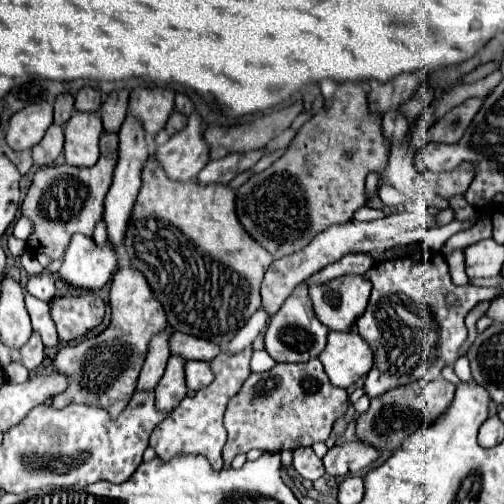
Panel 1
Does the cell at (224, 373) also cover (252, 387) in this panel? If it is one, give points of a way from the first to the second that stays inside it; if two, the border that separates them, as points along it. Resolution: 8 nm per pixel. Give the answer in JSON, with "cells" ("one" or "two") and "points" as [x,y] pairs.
{"cells":"two","points":[[224,462],[222,451],[228,436],[224,427],[224,413],[229,400],[239,392],[243,382],[252,373]]}

